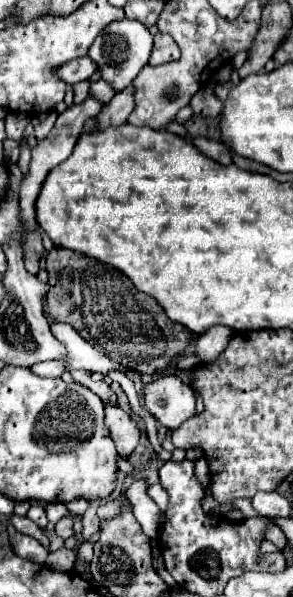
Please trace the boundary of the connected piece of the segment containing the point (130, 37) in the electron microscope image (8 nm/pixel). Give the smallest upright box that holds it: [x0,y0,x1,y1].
[88,22,154,92]

